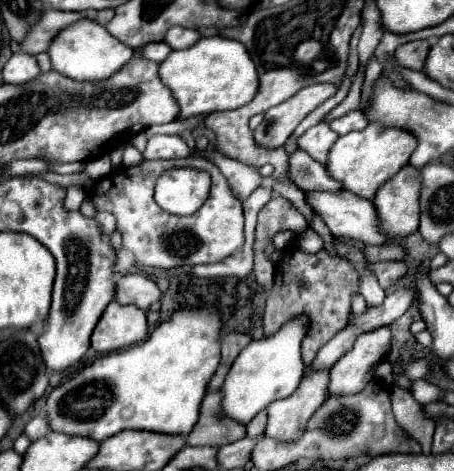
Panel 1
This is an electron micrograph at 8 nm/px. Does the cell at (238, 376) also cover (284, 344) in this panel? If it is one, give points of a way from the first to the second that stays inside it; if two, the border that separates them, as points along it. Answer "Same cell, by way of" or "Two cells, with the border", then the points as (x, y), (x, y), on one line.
Same cell, by way of (265, 371)

